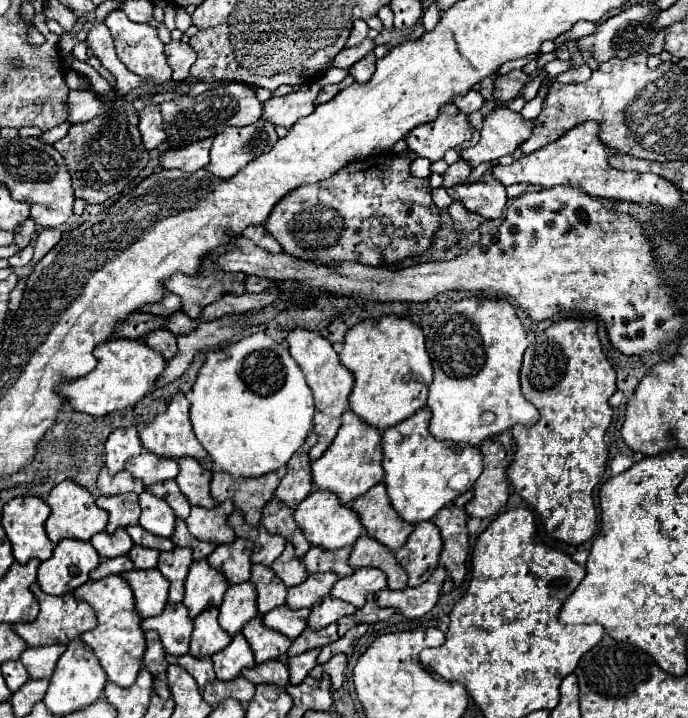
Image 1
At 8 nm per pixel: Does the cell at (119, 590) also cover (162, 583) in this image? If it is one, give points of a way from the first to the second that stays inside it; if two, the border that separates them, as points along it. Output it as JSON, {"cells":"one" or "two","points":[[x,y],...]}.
{"cells":"two","points":[[121,576],[125,581],[127,581],[127,583],[129,583],[129,587],[131,587],[131,591],[133,592],[135,600],[135,611],[142,620]]}

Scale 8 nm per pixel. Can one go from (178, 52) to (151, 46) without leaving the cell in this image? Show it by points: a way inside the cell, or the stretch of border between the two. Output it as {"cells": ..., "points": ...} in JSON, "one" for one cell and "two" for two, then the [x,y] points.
{"cells":"two","points":[[164,44],[164,54],[167,63],[169,64],[169,67],[172,69],[172,79]]}

